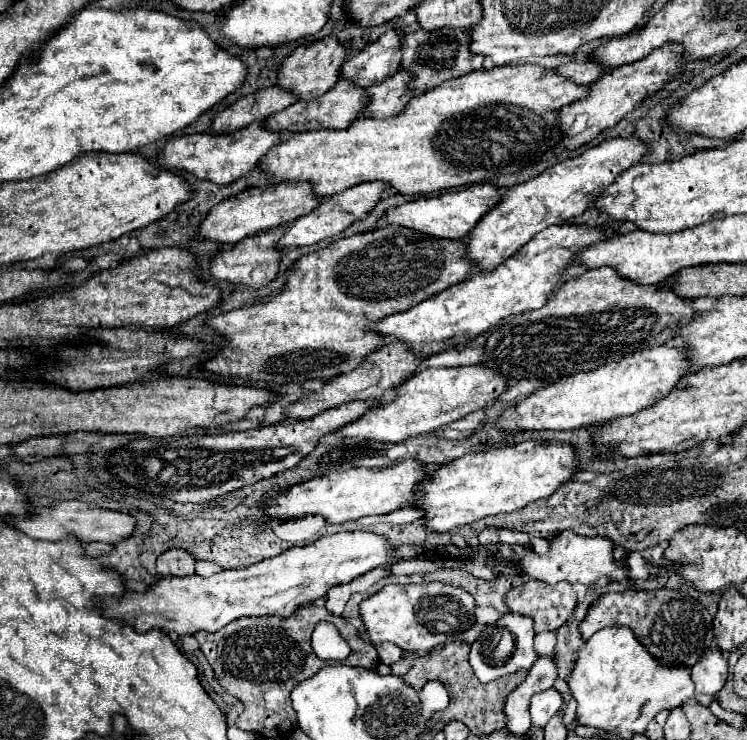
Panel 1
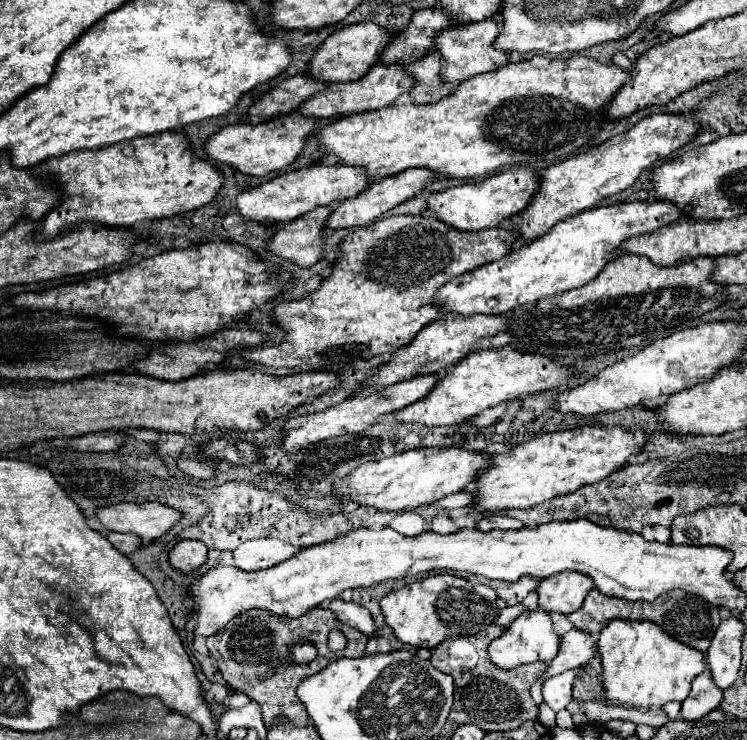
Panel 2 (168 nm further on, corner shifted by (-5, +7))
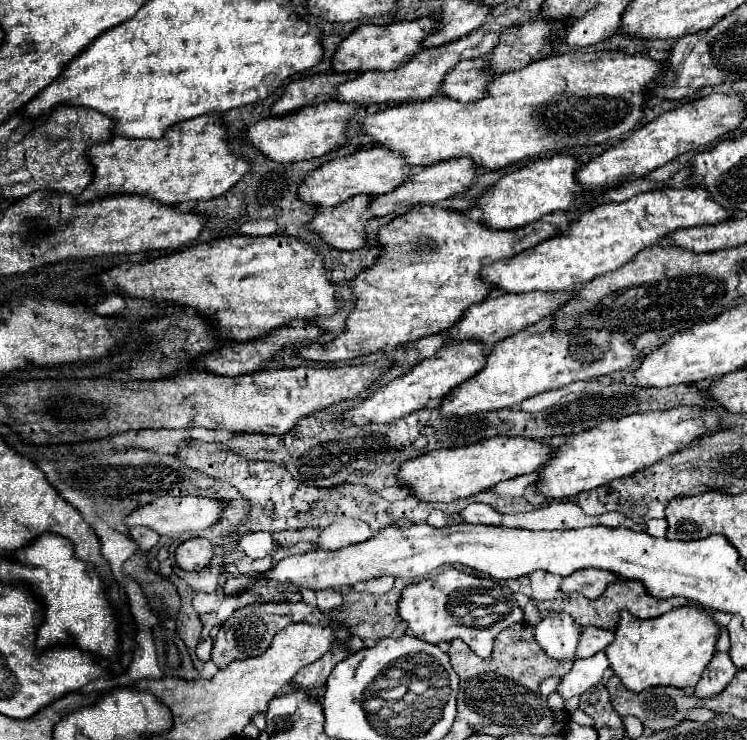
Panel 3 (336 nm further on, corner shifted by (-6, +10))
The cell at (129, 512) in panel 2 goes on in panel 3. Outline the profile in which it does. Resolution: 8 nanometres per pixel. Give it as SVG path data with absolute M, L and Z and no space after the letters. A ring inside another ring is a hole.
M161 496L155 498L151 504L147 504L145 508L133 512L127 516L127 526L147 526L151 530L155 530L161 536L169 536L169 538L179 538L185 532L197 534L201 530L207 530L211 526L215 526L223 514L223 510L227 508L225 500L219 498L203 498L203 496L185 496L185 498L171 498L171 496Z

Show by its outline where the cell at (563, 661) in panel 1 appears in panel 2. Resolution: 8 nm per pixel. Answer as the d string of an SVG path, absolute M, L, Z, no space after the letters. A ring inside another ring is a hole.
M596 651L594 657L582 665L582 675L574 681L574 699L602 699L602 687L598 685L598 673L602 673L600 667L600 653Z

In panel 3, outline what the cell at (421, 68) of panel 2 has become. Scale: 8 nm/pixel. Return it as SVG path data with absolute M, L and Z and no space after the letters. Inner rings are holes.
M487 58L459 62L459 66L451 70L451 74L445 78L441 92L459 102L477 102L485 98L487 86L495 78L487 72L487 66Z

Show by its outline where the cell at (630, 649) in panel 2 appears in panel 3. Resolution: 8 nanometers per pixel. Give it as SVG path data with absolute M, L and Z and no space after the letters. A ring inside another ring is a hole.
M695 604L677 608L659 618L639 620L627 610L621 612L615 640L607 646L607 658L613 672L621 678L627 690L641 692L651 686L695 686L715 654L721 628L713 614Z

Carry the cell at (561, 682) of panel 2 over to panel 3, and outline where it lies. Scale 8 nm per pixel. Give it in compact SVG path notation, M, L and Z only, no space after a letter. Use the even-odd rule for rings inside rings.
M599 652L591 658L581 658L573 664L571 672L563 676L557 692L563 698L579 696L579 694L591 690L593 686L597 686L603 680L603 674L607 668L609 668L609 660L607 660L605 652Z

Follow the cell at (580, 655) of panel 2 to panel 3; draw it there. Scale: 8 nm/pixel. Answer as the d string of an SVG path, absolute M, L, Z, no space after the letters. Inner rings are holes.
M587 626L583 630L583 638L579 642L579 654L577 658L589 658L595 656L597 652L605 650L615 638L613 630L605 630L605 628L595 628L595 626Z

